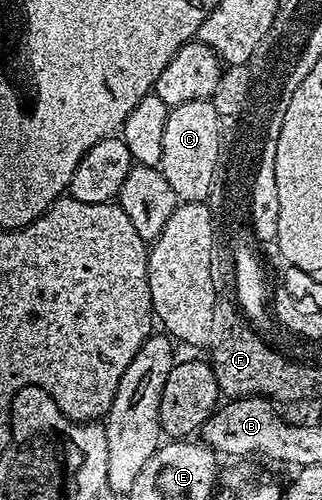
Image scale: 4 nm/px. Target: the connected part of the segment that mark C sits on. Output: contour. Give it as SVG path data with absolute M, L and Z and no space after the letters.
M210 99L181 102L172 107L165 122L165 146L161 149L159 171L173 188L180 201L197 204L208 199L210 188L219 171L219 147L224 143L225 132L221 127L216 108Z

